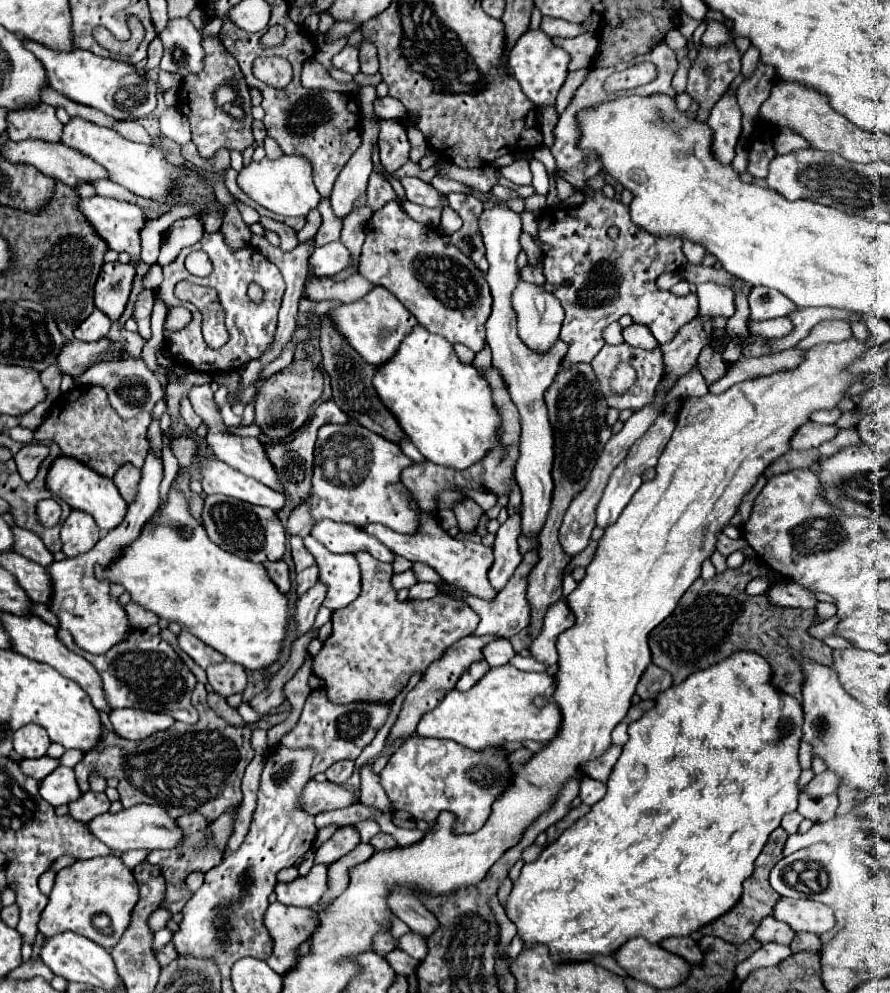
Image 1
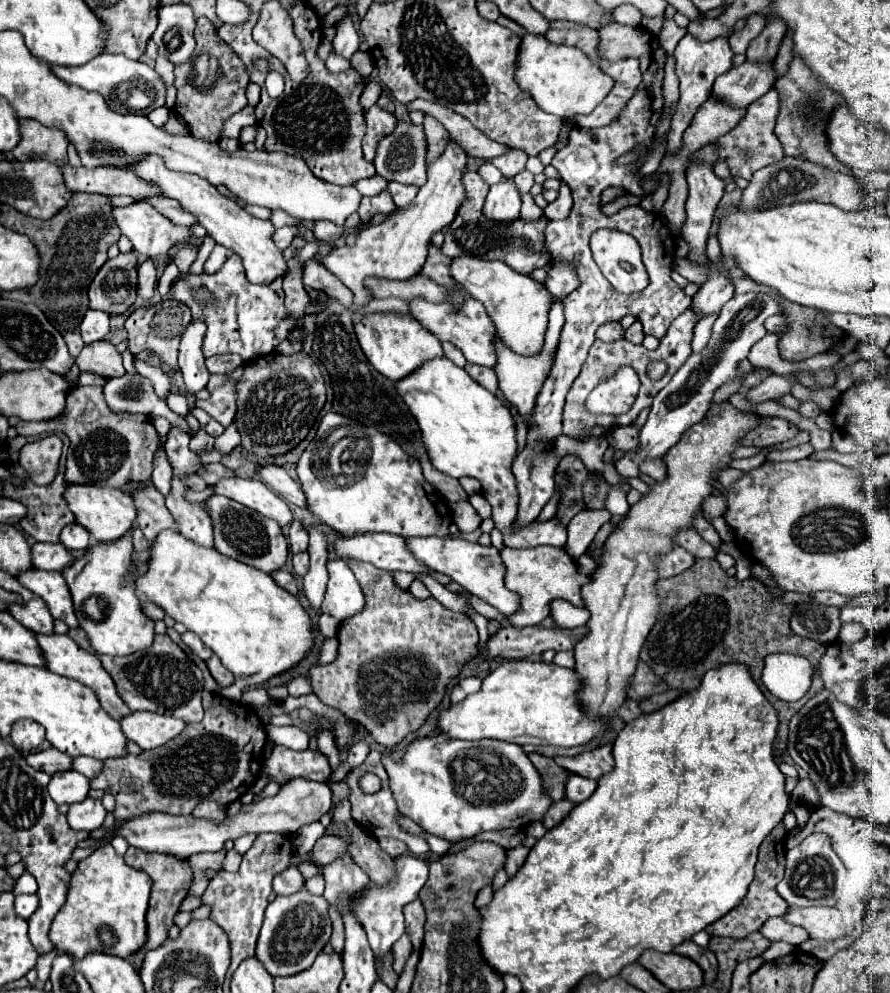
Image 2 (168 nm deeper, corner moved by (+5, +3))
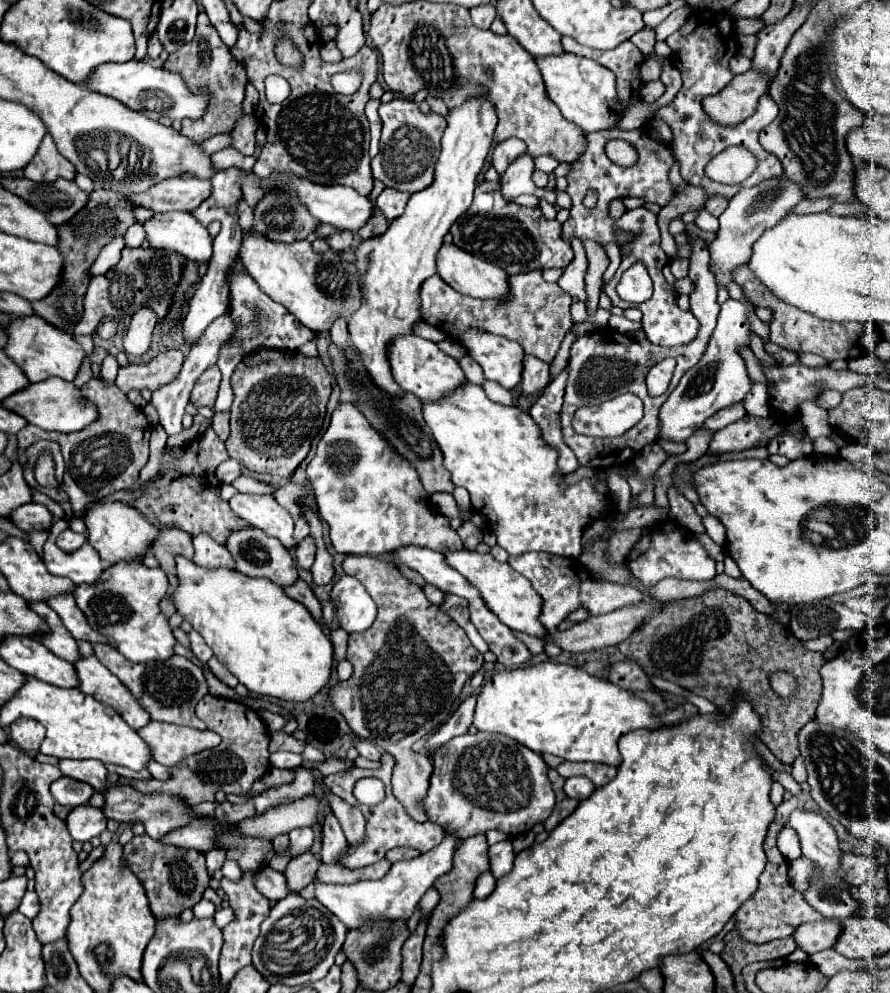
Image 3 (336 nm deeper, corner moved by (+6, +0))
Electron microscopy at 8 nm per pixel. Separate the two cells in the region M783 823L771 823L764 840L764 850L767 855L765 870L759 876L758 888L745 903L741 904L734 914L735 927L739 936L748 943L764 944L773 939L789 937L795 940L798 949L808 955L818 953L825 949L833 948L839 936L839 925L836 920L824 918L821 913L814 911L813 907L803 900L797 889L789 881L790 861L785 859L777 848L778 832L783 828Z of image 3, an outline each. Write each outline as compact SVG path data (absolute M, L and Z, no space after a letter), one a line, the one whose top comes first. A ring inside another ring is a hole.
M771 823L764 840L764 850L767 855L765 870L759 876L758 888L745 903L741 904L734 914L735 927L739 936L748 943L764 944L773 939L789 937L802 923L824 921L823 915L814 911L813 907L803 900L797 889L789 881L790 861L785 859L777 848L778 832L783 828L783 823Z
M824 918L824 921L802 923L797 926L791 938L795 940L798 949L812 956L813 953L833 948L839 931L836 920Z

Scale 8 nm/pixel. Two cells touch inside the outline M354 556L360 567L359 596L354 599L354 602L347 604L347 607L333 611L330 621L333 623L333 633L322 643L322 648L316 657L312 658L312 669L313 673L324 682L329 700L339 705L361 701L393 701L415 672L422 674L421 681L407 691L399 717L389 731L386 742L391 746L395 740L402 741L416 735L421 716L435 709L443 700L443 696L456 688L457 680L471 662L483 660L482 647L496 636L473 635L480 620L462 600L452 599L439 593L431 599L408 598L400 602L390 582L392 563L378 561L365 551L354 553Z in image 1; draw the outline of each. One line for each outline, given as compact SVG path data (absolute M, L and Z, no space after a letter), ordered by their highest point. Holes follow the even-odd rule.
M365 551L354 553L360 567L360 593L354 602L338 611L333 611L333 633L322 643L318 654L312 658L313 673L324 682L329 700L344 705L361 701L393 701L408 684L415 672L423 674L431 662L443 656L453 643L475 632L479 617L462 600L452 599L442 593L431 599L399 601L391 585L392 563L374 559Z
M468 635L468 637L459 639L459 642L453 643L451 647L444 651L443 656L431 662L423 672L421 681L413 689L407 691L399 711L399 717L397 717L395 725L389 731L386 741L387 745L391 746L395 740L402 741L407 737L416 735L416 728L419 720L421 720L421 716L435 709L440 701L443 700L443 696L451 689L456 688L457 680L463 675L471 662L483 660L482 647L495 638L496 636L494 635Z

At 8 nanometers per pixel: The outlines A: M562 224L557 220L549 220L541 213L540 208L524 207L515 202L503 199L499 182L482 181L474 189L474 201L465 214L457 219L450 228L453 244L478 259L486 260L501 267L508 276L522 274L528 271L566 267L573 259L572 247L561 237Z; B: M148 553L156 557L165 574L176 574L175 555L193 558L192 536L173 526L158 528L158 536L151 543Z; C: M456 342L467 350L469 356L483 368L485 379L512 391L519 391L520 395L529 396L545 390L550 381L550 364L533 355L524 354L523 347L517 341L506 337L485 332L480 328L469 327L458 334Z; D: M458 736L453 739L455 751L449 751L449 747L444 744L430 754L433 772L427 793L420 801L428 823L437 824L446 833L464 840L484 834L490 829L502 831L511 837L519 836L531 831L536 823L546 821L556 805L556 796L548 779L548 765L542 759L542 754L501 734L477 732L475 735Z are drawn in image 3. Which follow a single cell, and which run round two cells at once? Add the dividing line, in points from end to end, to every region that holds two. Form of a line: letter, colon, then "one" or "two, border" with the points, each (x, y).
A: one
B: one
C: two, border (524, 354), (520, 382), (517, 385), (518, 388)
D: one

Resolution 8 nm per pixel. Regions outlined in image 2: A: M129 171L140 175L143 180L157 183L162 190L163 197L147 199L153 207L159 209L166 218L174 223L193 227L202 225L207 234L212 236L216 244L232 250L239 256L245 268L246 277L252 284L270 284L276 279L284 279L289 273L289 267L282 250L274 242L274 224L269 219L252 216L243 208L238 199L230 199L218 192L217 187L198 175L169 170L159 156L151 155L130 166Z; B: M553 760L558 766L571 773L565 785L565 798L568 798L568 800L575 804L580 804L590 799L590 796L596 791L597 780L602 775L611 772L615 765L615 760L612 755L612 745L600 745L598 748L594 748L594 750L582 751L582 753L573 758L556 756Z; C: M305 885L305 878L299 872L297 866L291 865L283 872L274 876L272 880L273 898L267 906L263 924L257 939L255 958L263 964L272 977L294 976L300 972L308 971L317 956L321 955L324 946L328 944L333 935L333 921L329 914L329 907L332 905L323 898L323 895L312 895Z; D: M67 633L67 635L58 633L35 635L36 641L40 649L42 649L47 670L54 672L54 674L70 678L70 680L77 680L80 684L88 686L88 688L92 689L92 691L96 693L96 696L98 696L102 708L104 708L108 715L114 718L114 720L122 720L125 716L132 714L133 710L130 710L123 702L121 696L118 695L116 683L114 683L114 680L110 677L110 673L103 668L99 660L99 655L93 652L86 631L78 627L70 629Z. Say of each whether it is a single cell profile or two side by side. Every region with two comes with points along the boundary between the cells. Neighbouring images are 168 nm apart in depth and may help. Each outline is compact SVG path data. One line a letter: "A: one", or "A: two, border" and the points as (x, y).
A: two, border (163, 197), (175, 199), (197, 219), (199, 224)
B: two, border (571, 774), (577, 773), (596, 780)
C: two, border (304, 886), (288, 895), (275, 894), (273, 896)
D: two, border (67, 634), (83, 649), (92, 652)

